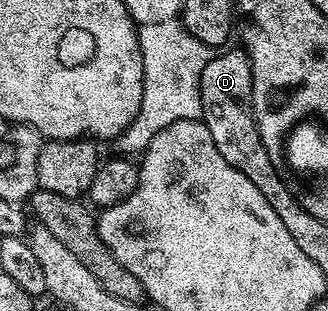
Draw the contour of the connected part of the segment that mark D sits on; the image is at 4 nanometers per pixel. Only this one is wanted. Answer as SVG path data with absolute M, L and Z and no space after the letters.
M243 49L216 52L210 60L201 76L201 100L202 100L202 120L206 128L210 128L210 136L214 136L214 144L218 144L218 152L226 156L226 162L238 168L251 182L262 196L278 212L278 220L286 224L286 232L294 236L296 243L300 242L300 234L306 234L306 218L310 220L312 214L308 211L303 201L288 191L286 183L280 179L277 163L270 160L262 140L258 136L256 127L256 117L250 112L245 112L251 107L252 100L252 65L247 53Z

